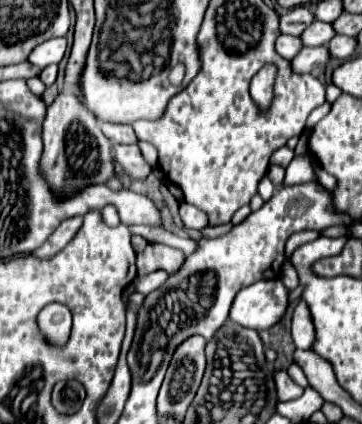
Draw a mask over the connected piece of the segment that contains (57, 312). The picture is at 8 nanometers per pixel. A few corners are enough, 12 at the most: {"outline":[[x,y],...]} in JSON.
{"outline":[[48,304],[38,324],[42,334],[64,344],[72,316],[62,304]]}

